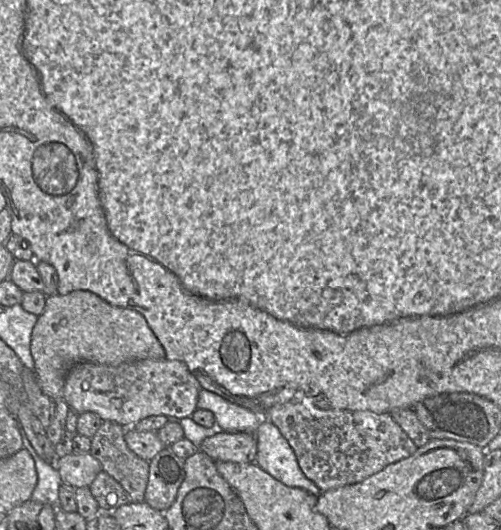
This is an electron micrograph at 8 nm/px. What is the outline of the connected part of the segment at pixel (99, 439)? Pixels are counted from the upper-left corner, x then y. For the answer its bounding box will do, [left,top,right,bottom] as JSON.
[90,421,149,503]

